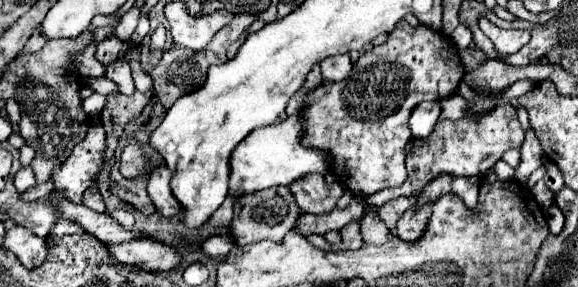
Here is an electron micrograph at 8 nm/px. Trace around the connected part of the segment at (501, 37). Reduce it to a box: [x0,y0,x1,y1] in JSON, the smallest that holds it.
[479,18,531,56]

